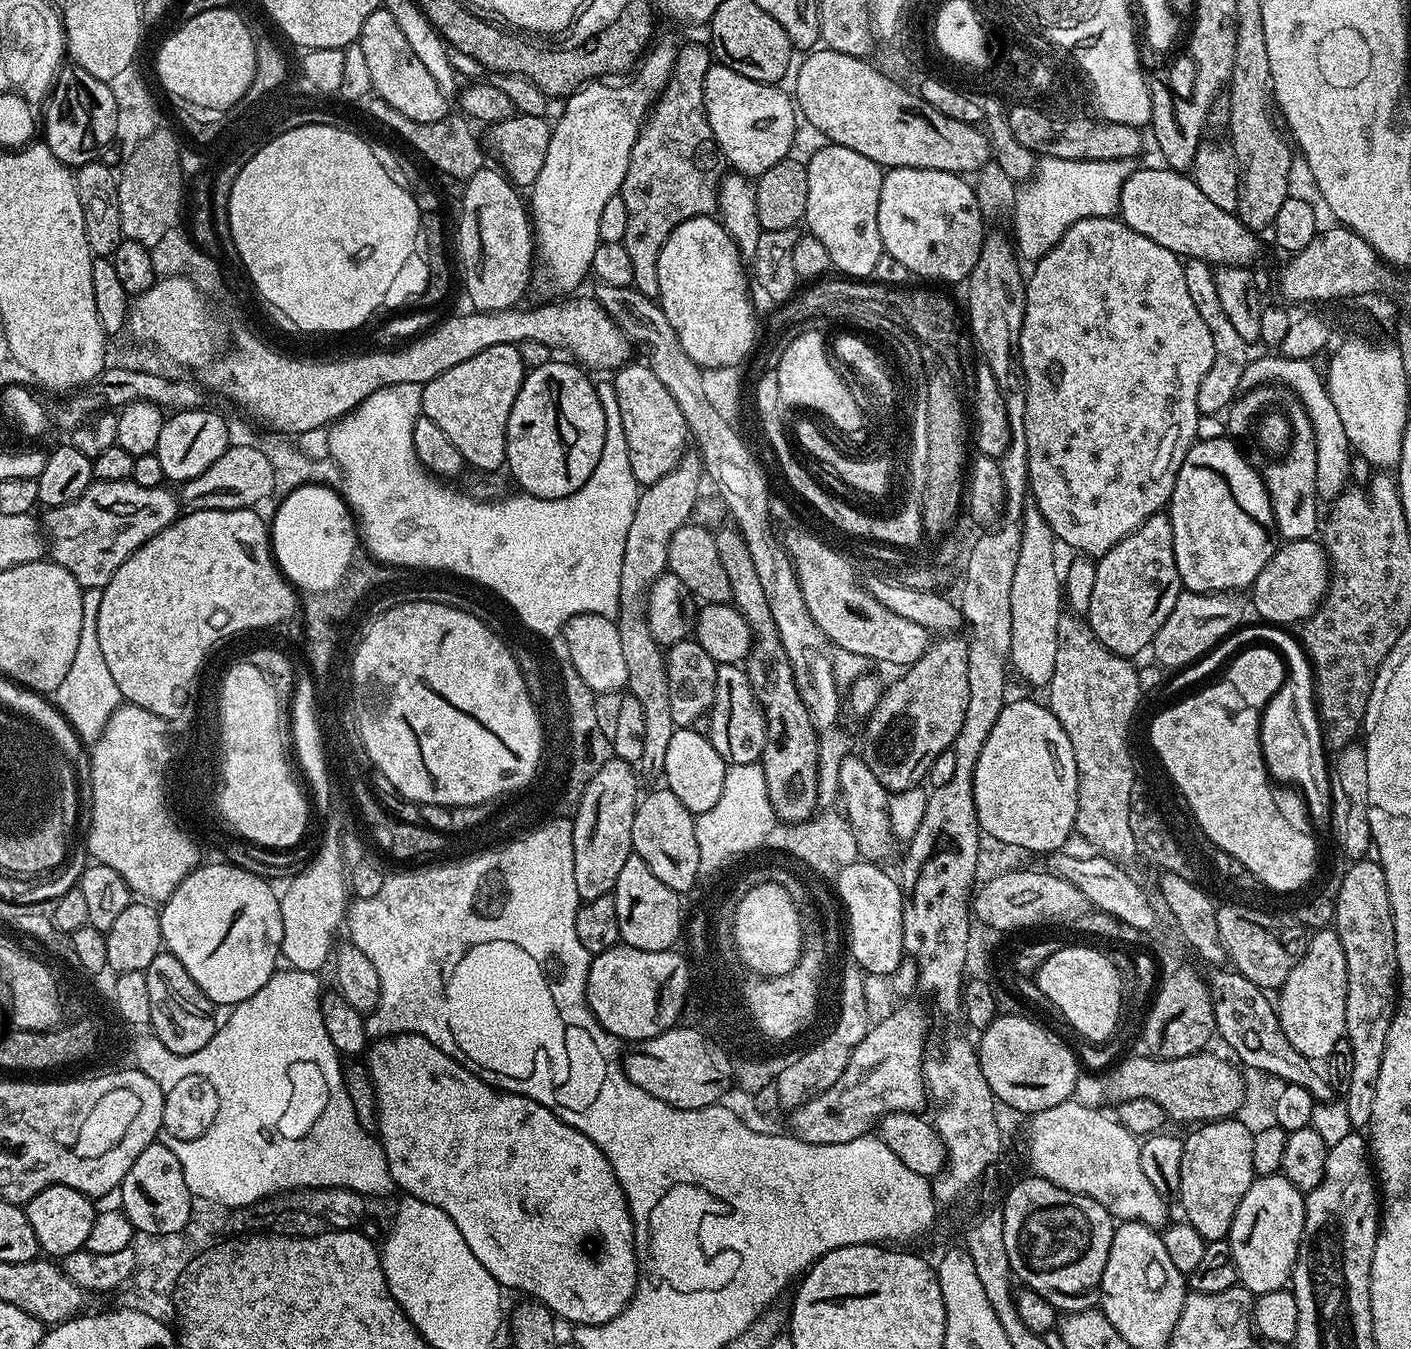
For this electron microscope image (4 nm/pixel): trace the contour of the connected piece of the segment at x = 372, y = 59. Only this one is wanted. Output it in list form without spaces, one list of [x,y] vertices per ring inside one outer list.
[[[381,6],[376,9],[366,22],[362,22],[360,39],[362,51],[366,57],[366,63],[370,70],[370,82],[372,92],[379,99],[390,102],[398,114],[406,114],[414,122],[438,122],[450,115],[450,101],[441,95],[438,84],[430,76],[421,59],[414,54],[410,43],[406,42],[405,35],[394,22],[392,14]]]

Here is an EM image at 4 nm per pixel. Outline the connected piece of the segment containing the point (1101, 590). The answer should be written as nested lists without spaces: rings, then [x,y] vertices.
[[[1157,514],[1151,516],[1149,520],[1140,527],[1137,532],[1132,532],[1126,538],[1122,538],[1122,542],[1118,542],[1109,550],[1105,556],[1099,557],[1095,561],[1096,573],[1094,574],[1094,591],[1090,597],[1090,610],[1086,613],[1086,623],[1092,627],[1092,632],[1098,638],[1098,642],[1102,642],[1102,646],[1114,653],[1116,656],[1123,656],[1125,658],[1136,658],[1140,651],[1147,649],[1152,643],[1152,639],[1158,634],[1158,630],[1162,626],[1162,622],[1166,622],[1166,618],[1170,618],[1170,610],[1174,610],[1174,602],[1178,602],[1182,591],[1180,583],[1180,575],[1178,574],[1178,566],[1174,562],[1174,530],[1172,529],[1172,522],[1167,515]]]

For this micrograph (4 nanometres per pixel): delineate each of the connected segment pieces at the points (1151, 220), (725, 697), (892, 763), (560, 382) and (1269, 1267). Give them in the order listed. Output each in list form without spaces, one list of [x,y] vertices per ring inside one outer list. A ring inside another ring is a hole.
[[[1167,166],[1160,168],[1137,167],[1125,180],[1120,190],[1119,219],[1123,220],[1130,230],[1150,238],[1150,242],[1158,242],[1158,246],[1166,246],[1175,256],[1194,260],[1207,260],[1209,265],[1223,266],[1225,264],[1251,265],[1256,256],[1257,233],[1240,221],[1235,211],[1227,212],[1219,206],[1214,206],[1202,190],[1198,188],[1193,177],[1183,171]]]
[[[717,664],[716,698],[712,704],[711,720],[710,739],[714,750],[718,750],[725,762],[755,764],[763,757],[768,741],[768,719],[747,671],[740,664]]]
[[[944,634],[933,639],[928,649],[914,663],[907,665],[901,680],[896,681],[877,701],[868,720],[868,753],[870,770],[889,793],[898,793],[925,783],[930,766],[938,754],[949,751],[962,730],[962,718],[966,718],[966,702],[970,698],[968,677],[968,641],[960,634]]]
[[[553,358],[548,364],[529,371],[518,390],[518,398],[514,398],[506,426],[504,459],[507,471],[512,471],[513,478],[524,487],[521,489],[527,495],[543,500],[566,498],[577,492],[594,474],[594,466],[598,466],[606,442],[606,414],[602,402],[598,402],[596,384],[579,363],[571,363]]]
[[[1282,1174],[1257,1176],[1250,1190],[1242,1194],[1238,1210],[1234,1210],[1226,1239],[1234,1254],[1236,1278],[1257,1297],[1283,1289],[1291,1281],[1304,1229],[1305,1199],[1305,1193],[1296,1189]]]

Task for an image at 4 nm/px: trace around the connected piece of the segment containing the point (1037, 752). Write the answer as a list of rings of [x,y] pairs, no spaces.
[[[1012,700],[1005,703],[1002,714],[998,714],[998,722],[994,722],[994,730],[990,730],[990,738],[986,738],[986,746],[982,746],[982,754],[978,754],[978,762],[974,766],[974,810],[978,814],[981,833],[985,837],[993,836],[1000,844],[1009,844],[1012,848],[1025,848],[1028,852],[1049,854],[1061,851],[1068,839],[1073,839],[1076,826],[1076,803],[1078,802],[1078,770],[1074,762],[1074,750],[1070,746],[1070,738],[1066,738],[1066,730],[1054,718],[1052,709],[1043,703],[1035,704],[1032,700]]]

